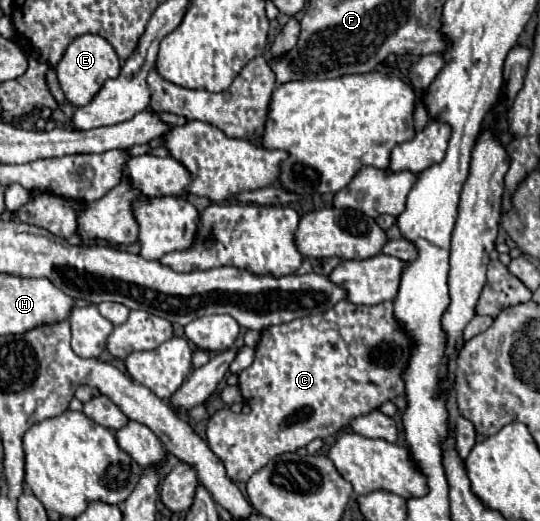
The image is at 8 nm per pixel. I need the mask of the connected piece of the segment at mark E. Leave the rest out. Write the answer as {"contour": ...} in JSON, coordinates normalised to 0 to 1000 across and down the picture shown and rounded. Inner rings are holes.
{"contour":[[[157,63],[157,67],[146,67],[139,71],[128,90],[120,94],[113,117],[106,121],[106,152],[113,159],[113,171],[124,186],[128,198],[135,198],[139,205],[150,205],[150,202],[161,202],[172,182],[187,171],[187,163],[198,155],[198,152],[213,152],[220,144],[220,113],[209,98],[209,90],[202,86],[198,75],[191,75],[187,67],[172,67],[172,63]]]}

